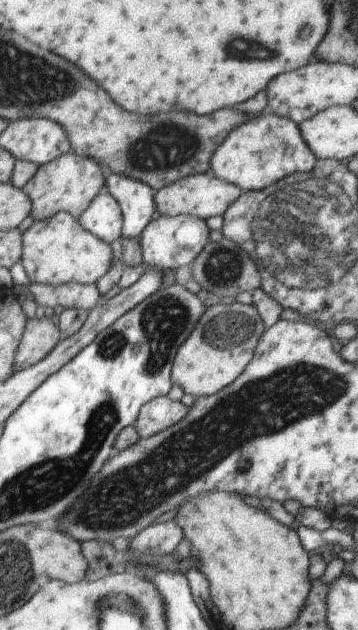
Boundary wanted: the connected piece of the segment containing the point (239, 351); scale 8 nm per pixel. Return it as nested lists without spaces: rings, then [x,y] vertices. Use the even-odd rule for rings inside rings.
[[[225,300],[225,304],[209,307],[173,357],[172,384],[178,384],[184,394],[196,397],[212,395],[225,388],[243,372],[251,360],[259,335],[265,329],[253,303],[229,303],[229,300]]]

